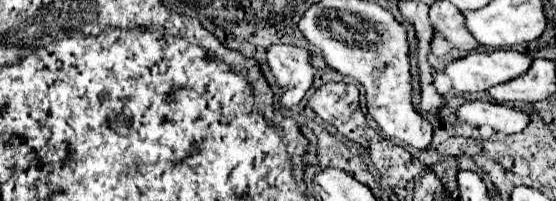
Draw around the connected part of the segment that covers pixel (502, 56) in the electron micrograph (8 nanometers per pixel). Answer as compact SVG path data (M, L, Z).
M482 49L482 51L470 51L466 57L448 61L444 73L448 73L448 77L452 79L452 87L458 93L478 93L478 91L490 89L492 85L518 77L520 73L524 73L528 69L530 63L532 63L532 57L528 57L520 51L514 51L514 49L496 49L496 51Z

